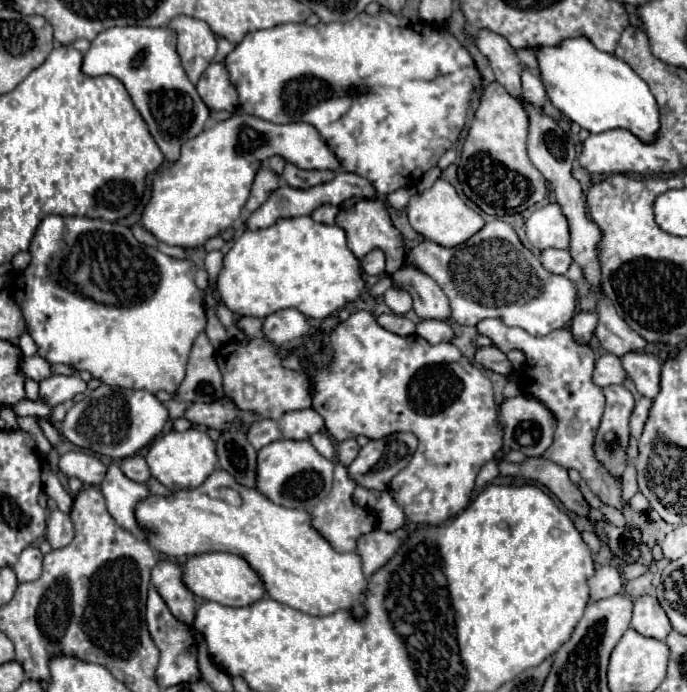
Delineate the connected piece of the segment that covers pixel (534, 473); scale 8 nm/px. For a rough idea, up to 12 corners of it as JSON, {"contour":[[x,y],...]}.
{"contour":[[500,460],[500,474],[548,488],[568,510],[588,514],[588,502],[568,470],[546,460]]}

